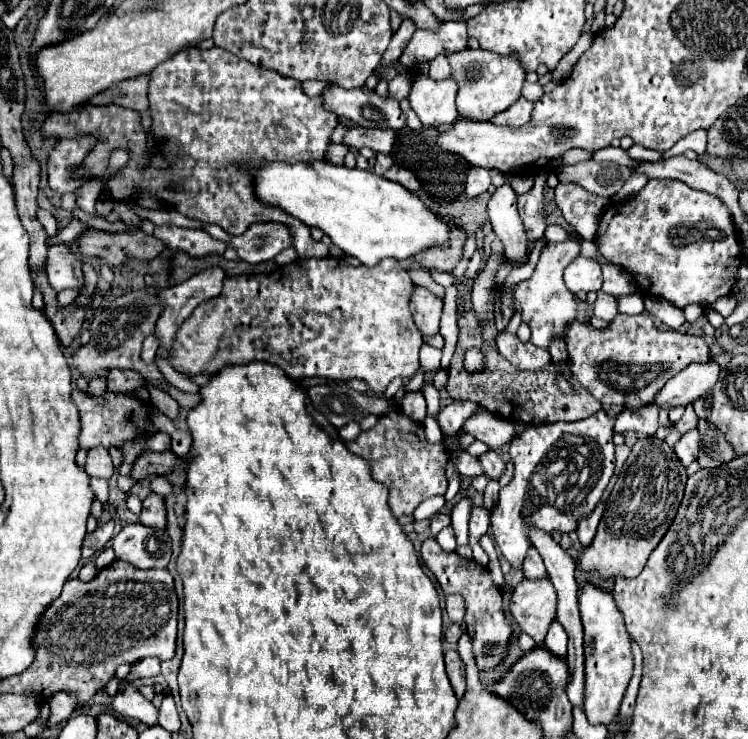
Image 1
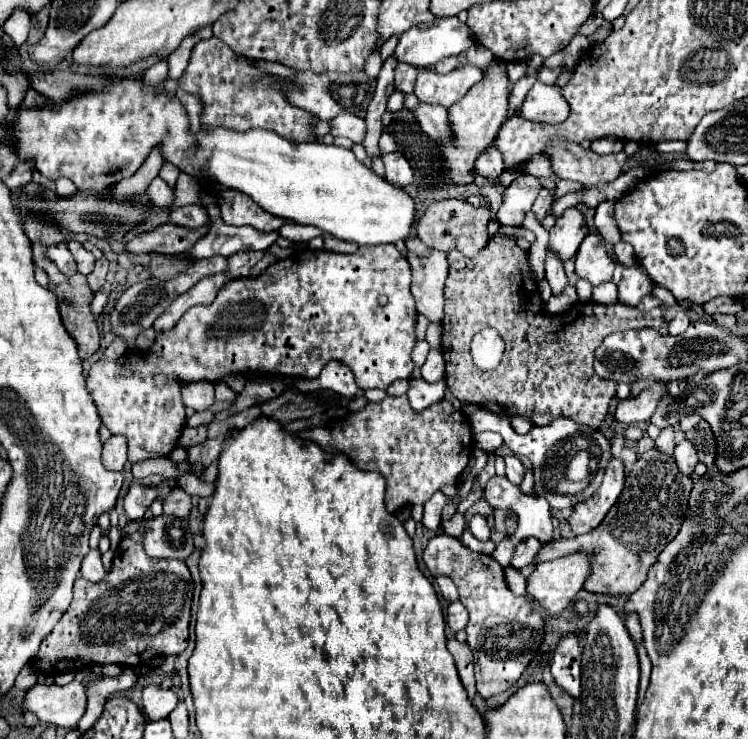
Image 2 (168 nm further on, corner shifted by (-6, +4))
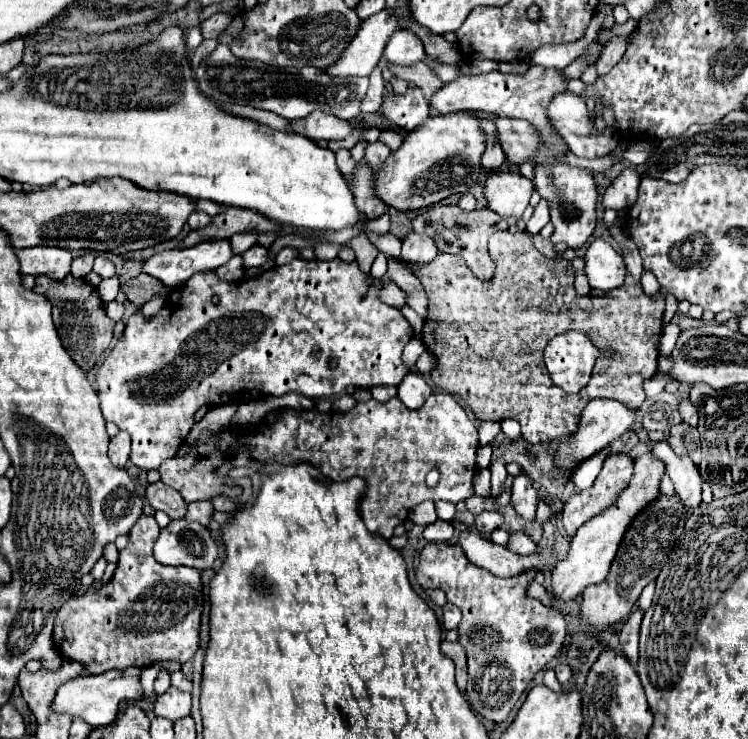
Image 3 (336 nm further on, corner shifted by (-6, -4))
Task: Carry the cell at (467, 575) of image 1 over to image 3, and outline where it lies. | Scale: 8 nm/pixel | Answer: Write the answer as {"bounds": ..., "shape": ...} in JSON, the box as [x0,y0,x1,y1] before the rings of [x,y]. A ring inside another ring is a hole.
{"bounds":[418,543,566,723],"shape":[[[428,543],[420,551],[418,583],[424,589],[442,589],[448,601],[462,611],[458,633],[468,655],[468,701],[476,713],[494,723],[508,717],[536,671],[556,657],[566,637],[564,615],[526,595],[526,585],[534,581],[534,575],[536,571],[512,579],[494,577],[470,563],[460,545]]]}

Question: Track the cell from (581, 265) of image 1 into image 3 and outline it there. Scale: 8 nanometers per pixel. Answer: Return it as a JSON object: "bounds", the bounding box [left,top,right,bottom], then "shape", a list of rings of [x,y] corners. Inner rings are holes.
{"bounds":[584,237,626,291],"shape":[[[600,237],[594,239],[588,245],[584,259],[586,259],[584,273],[592,289],[612,291],[624,283],[626,277],[624,259],[616,253],[616,249],[608,241]]]}

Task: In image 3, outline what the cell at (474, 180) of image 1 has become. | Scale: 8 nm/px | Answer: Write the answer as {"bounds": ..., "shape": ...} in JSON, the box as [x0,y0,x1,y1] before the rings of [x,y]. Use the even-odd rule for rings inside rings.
{"bounds":[482,137,506,173],"shape":[[[488,137],[488,143],[486,143],[486,151],[482,155],[482,167],[486,173],[494,173],[498,171],[506,161],[506,155],[502,151],[502,147],[496,143],[494,137]]]}

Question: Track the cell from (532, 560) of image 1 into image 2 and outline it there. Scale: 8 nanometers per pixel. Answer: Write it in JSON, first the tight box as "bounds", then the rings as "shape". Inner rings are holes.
{"bounds":[510,537,540,569],"shape":[[[526,537],[524,541],[520,541],[516,545],[516,551],[514,551],[512,559],[510,559],[510,565],[516,567],[516,569],[522,569],[522,567],[530,565],[534,555],[538,553],[538,549],[540,549],[540,541],[536,537]]]}

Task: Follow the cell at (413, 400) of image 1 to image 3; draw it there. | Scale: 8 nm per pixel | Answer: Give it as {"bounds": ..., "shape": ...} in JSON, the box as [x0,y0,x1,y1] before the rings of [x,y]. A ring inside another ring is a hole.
{"bounds":[398,373,432,411],"shape":[[[408,373],[406,381],[398,385],[398,397],[408,409],[414,409],[414,411],[420,409],[430,395],[432,395],[432,387],[428,379],[420,373]]]}

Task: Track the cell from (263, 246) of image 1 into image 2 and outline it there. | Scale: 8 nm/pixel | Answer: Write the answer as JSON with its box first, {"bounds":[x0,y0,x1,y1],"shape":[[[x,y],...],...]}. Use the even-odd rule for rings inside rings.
{"bounds":[180,211,278,261],"shape":[[[208,211],[208,215],[214,221],[208,235],[198,239],[190,251],[182,253],[180,255],[182,259],[196,261],[196,259],[210,259],[214,255],[230,257],[238,251],[264,251],[278,239],[278,231],[260,233],[252,227],[224,225],[218,211]]]}

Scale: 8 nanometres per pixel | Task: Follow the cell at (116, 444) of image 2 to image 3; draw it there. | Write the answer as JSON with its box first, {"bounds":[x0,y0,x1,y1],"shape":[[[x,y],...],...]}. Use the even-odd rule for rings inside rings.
{"bounds":[108,431,130,467],"shape":[[[120,431],[116,437],[110,439],[110,449],[108,449],[108,457],[116,467],[126,467],[128,463],[128,455],[130,455],[130,435]]]}

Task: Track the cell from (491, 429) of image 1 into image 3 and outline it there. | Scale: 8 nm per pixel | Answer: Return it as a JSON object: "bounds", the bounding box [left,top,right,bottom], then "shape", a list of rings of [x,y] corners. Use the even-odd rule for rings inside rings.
{"bounds":[410,501,438,527],"shape":[[[424,501],[420,505],[416,505],[412,511],[410,511],[410,519],[416,523],[416,525],[422,525],[422,527],[428,527],[432,525],[438,517],[436,517],[436,509],[434,509],[434,501]]]}

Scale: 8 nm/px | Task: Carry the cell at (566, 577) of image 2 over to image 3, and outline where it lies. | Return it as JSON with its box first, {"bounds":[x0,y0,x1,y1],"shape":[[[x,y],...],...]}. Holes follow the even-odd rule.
{"bounds":[550,453,664,601],"shape":[[[644,453],[634,459],[632,481],[630,481],[628,489],[622,493],[622,497],[618,497],[618,503],[614,507],[606,509],[604,513],[600,513],[598,517],[590,519],[586,525],[582,525],[578,529],[578,533],[572,537],[570,551],[568,551],[566,559],[556,563],[556,567],[552,571],[552,581],[550,581],[550,591],[552,591],[554,601],[572,601],[588,585],[602,583],[606,579],[610,563],[618,551],[618,545],[620,545],[622,535],[628,529],[630,521],[636,517],[638,511],[642,511],[642,505],[648,505],[658,495],[662,471],[664,471],[664,463],[658,457],[654,457],[652,453]]]}

